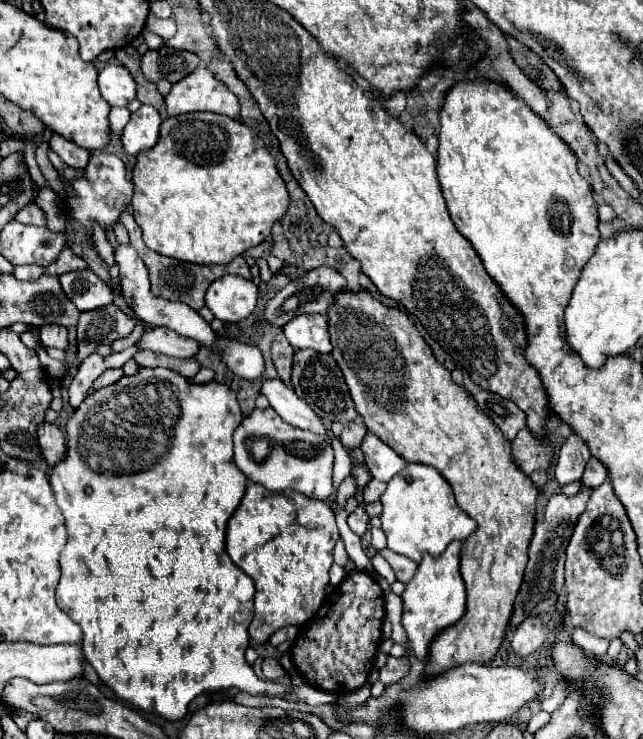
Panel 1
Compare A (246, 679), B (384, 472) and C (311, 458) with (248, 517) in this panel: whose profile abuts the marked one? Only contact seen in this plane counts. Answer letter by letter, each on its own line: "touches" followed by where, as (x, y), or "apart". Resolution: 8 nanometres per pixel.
A: touches (237, 565)
B: apart
C: touches (289, 490)

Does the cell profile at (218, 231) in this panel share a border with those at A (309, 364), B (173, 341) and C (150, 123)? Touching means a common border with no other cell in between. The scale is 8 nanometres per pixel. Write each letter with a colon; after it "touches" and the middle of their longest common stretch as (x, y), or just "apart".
A: apart
B: apart
C: touches (156, 142)

